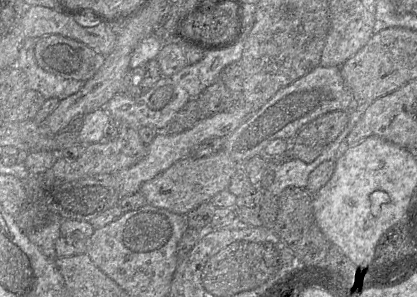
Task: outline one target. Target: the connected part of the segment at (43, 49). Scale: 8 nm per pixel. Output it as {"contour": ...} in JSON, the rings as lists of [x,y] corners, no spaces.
{"contour":[[[45,35],[36,41],[38,65],[65,79],[90,80],[102,67],[105,58],[90,46],[62,35]]]}

